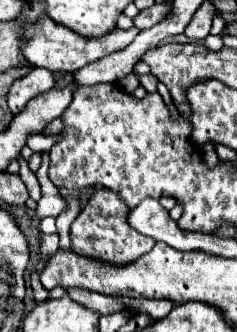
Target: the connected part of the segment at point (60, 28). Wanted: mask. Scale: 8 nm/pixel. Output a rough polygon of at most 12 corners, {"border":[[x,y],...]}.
{"border":[[39,18],[23,56],[33,66],[79,70],[123,50],[139,30],[87,38]]}

